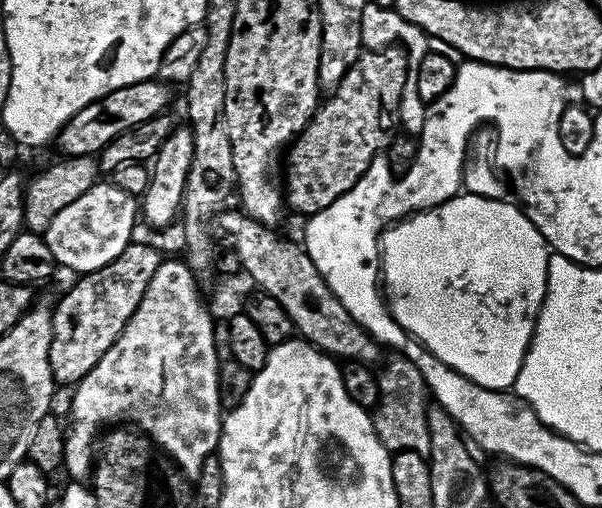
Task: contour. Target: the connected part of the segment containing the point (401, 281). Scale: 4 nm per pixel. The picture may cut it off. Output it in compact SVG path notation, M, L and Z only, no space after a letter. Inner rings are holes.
M455 195L434 208L417 211L408 218L400 219L392 226L386 227L380 237L380 251L380 267L385 272L388 303L391 305L393 316L409 331L409 335L425 341L426 348L429 348L433 355L471 382L494 390L512 389L526 350L529 348L526 341L529 338L531 318L537 311L537 304L542 297L542 285L548 282L546 267L551 263L551 249L541 248L538 228L529 219L521 220L521 216L517 216L513 208L505 208L505 204L489 204L489 200L460 200Z

